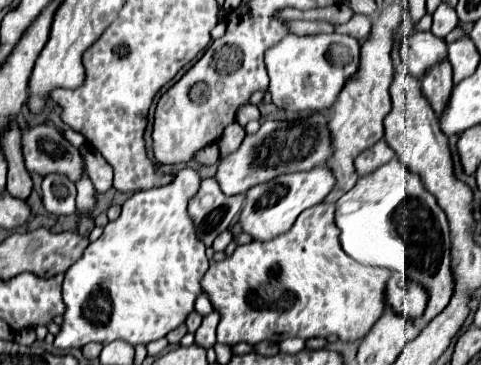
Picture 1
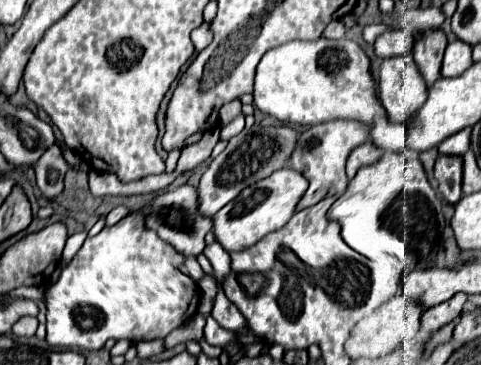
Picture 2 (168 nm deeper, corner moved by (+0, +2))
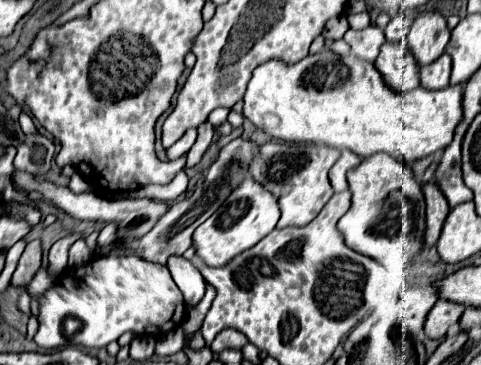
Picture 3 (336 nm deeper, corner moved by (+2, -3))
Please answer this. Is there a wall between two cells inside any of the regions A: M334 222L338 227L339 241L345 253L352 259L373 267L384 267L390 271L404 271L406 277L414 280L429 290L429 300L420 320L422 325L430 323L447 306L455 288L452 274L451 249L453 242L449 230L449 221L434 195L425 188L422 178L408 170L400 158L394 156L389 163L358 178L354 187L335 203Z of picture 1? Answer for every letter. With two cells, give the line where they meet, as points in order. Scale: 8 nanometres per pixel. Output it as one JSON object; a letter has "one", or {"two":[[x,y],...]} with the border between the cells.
{"A":"one"}

